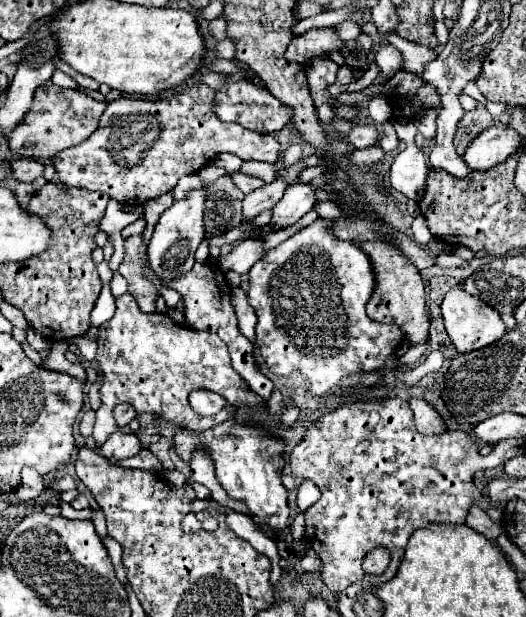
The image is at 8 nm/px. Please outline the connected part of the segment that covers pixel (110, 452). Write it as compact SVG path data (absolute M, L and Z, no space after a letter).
M116 430L104 446L92 450L104 458L132 458L142 450L142 444L136 434L124 434L122 430Z

